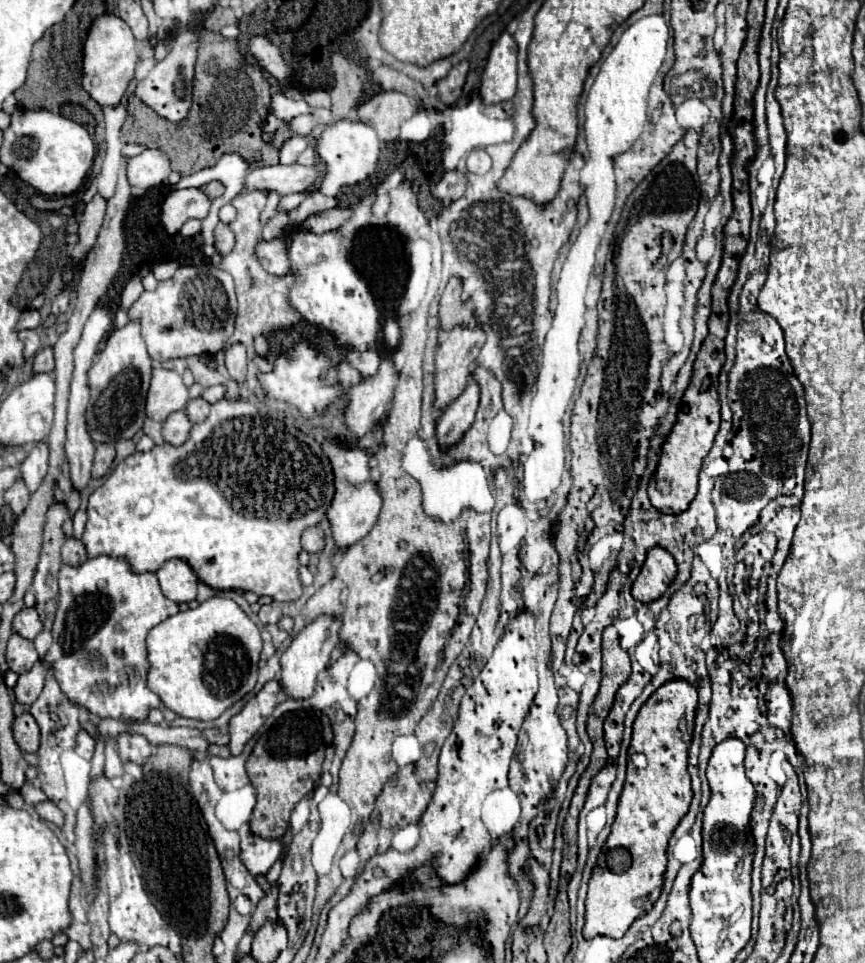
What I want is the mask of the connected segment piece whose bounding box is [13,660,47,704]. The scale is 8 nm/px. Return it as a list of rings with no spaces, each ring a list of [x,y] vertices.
[[[37,660],[37,664],[27,674],[19,676],[17,686],[13,688],[15,698],[21,704],[33,704],[41,694],[41,688],[45,686],[45,676],[47,676],[47,668],[41,664],[41,660]]]

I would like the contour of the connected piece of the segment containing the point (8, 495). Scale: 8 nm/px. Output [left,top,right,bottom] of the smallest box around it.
[5,480,31,516]

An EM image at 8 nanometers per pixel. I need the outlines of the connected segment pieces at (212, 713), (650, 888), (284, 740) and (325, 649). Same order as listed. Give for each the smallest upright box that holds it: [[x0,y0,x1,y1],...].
[[147,596,261,720],[583,680,697,940],[247,708,333,838],[281,616,341,698]]

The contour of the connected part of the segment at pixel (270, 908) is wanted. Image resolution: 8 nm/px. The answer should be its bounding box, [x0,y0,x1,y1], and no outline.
[249,884,279,932]

